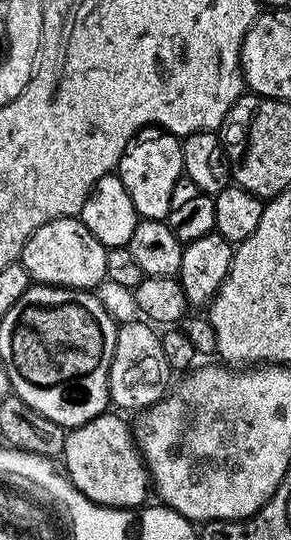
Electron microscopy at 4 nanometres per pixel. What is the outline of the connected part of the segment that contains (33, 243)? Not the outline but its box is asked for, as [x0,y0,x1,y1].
[18,217,108,291]

